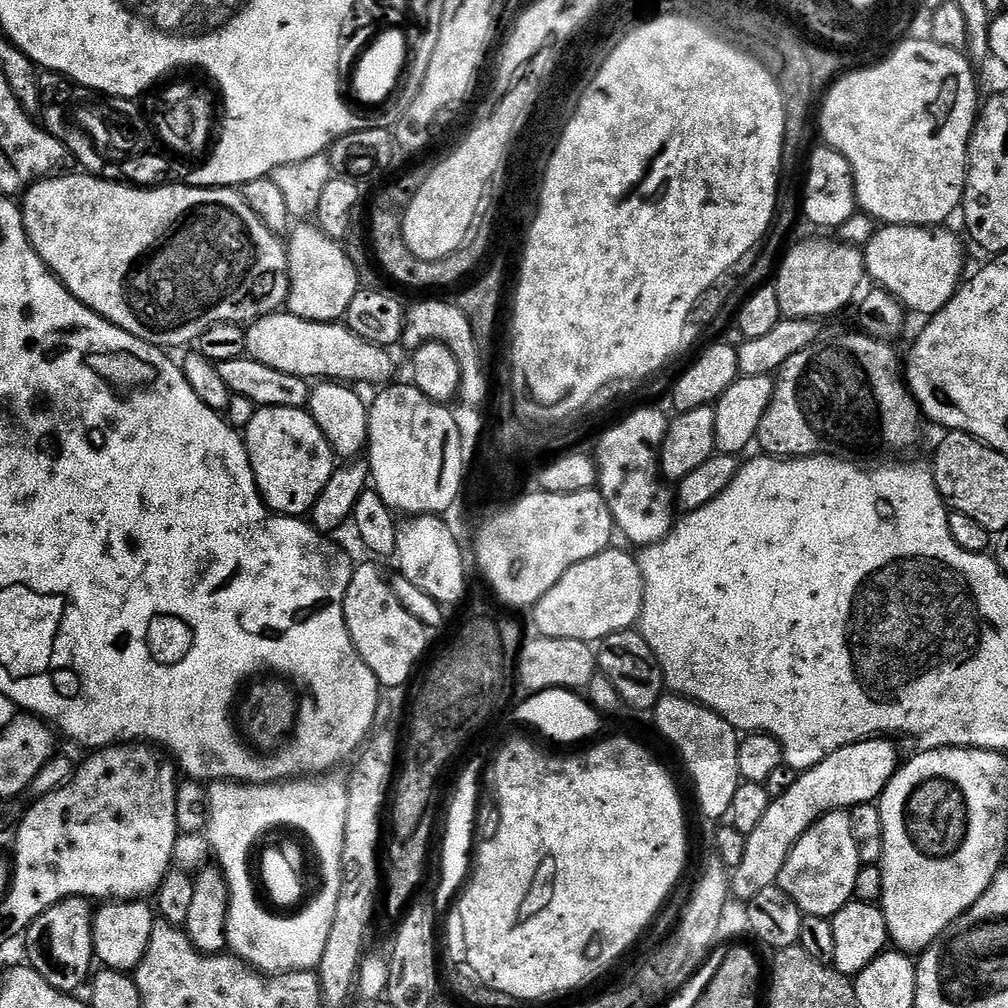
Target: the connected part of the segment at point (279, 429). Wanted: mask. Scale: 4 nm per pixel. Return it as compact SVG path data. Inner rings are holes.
M257 407L243 438L265 504L278 516L307 517L338 467L338 457L312 413L304 408Z

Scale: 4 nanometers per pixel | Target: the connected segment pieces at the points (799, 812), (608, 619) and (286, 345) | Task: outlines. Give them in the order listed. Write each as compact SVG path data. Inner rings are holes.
M891 739L860 740L856 744L842 746L842 750L834 750L834 754L827 756L820 764L799 773L794 786L790 786L782 798L773 800L762 822L758 822L758 830L747 836L742 862L731 877L730 892L737 901L753 900L762 890L773 887L779 881L782 866L798 838L802 838L808 827L827 812L879 801L898 767L896 748L888 740Z
M609 546L603 552L594 554L594 558L586 558L586 562L578 562L558 578L558 582L531 609L530 615L536 623L537 633L546 638L570 638L571 640L587 640L599 642L615 632L627 632L639 621L640 611L644 605L644 579L640 573L640 565L635 555L623 552L617 546Z
M287 310L263 316L246 328L246 352L251 359L282 370L282 374L301 376L309 382L343 382L349 386L376 384L384 386L393 379L396 364L392 352L371 344L354 334L343 323L310 322ZM392 376L392 377L391 377Z

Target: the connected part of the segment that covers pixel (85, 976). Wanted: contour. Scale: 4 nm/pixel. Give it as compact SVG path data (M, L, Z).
M71 896L46 909L24 935L29 967L35 969L50 986L60 992L77 993L77 989L87 983L93 971L93 915L93 907L85 897Z

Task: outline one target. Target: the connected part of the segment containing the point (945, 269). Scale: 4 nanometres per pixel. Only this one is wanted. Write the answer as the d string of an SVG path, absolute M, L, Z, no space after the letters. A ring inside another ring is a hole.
M889 224L875 232L862 249L867 279L899 300L909 313L921 312L924 318L935 316L948 305L965 275L959 238L952 232L940 231L944 230Z

